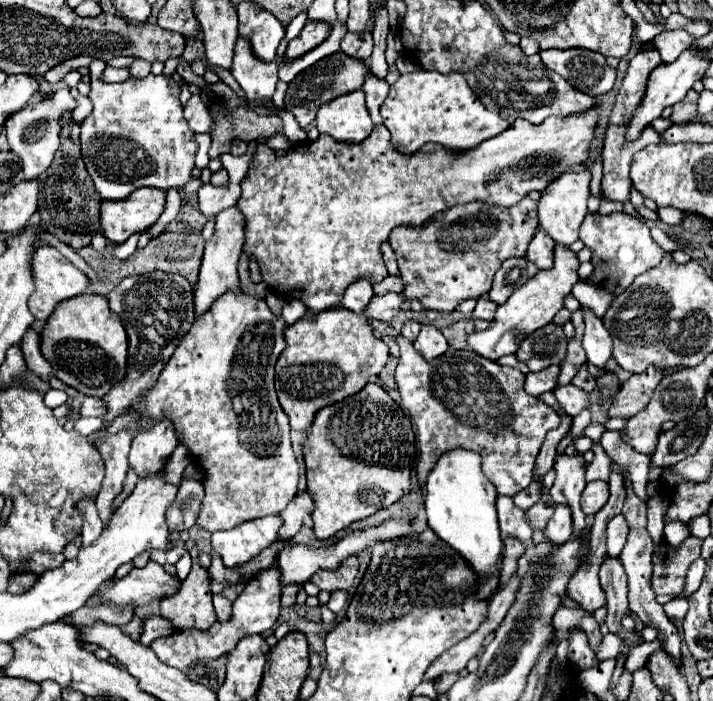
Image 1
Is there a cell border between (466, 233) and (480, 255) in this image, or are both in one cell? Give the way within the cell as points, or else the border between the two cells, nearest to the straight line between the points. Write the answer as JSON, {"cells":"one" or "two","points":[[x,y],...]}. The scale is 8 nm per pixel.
{"cells":"one","points":[[475,246]]}

